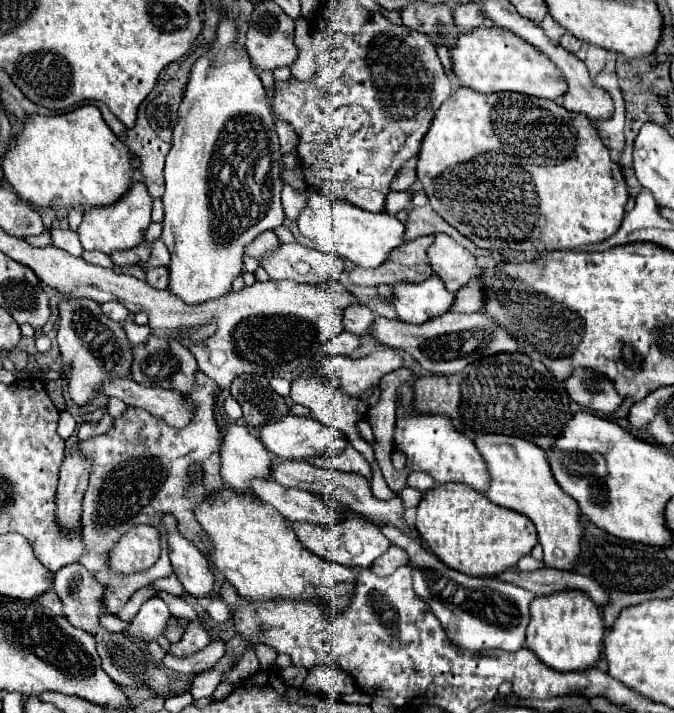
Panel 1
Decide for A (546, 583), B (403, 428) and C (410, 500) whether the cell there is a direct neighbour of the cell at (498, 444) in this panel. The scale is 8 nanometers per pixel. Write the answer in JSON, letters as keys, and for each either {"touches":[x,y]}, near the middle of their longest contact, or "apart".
{"A":{"touches":[557,568]},"B":{"touches":[485,465]},"C":"apart"}

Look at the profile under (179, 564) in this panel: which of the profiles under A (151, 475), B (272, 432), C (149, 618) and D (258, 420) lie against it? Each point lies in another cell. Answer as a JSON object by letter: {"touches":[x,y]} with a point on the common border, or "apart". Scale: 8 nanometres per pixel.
{"A":{"touches":[180,534]},"B":"apart","C":"apart","D":"apart"}

